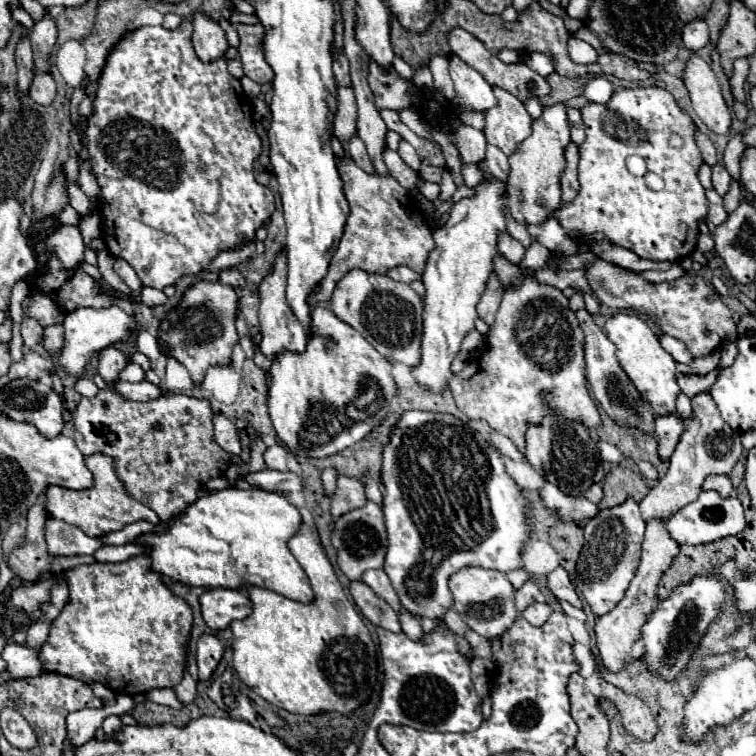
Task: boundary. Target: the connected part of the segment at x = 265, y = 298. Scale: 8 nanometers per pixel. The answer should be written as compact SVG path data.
M284 252L278 254L274 262L274 274L262 282L260 290L260 328L262 328L262 342L260 342L260 352L268 358L274 360L282 352L294 352L300 354L306 348L306 332L302 330L300 322L294 318L290 306L286 304L286 294L284 294L284 280L286 280L286 256Z

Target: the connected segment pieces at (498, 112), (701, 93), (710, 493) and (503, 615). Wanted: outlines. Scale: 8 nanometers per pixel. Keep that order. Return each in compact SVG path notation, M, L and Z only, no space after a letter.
M494 88L494 94L498 98L498 106L486 112L484 134L492 146L510 156L518 150L520 142L532 134L532 118L524 104L510 92Z
M692 54L686 62L686 70L682 76L690 100L694 104L696 114L700 120L714 132L714 134L728 134L732 124L732 114L722 98L722 92L718 88L718 80L712 72L712 68L696 54Z
M702 490L698 500L672 514L666 526L670 530L670 536L680 544L706 544L732 534L740 534L746 526L746 520L744 520L744 508L736 496L724 498L714 490Z
M466 568L450 578L450 592L454 596L454 610L466 622L468 628L486 638L496 638L510 628L510 622L518 618L514 606L514 588L508 582L506 574L498 570L484 568Z

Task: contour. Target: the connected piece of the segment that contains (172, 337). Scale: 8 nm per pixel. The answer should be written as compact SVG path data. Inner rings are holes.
M200 280L192 288L186 290L178 308L170 312L170 316L160 324L158 340L164 350L178 358L190 372L192 382L200 384L210 366L226 366L230 364L232 348L238 344L236 332L236 312L238 312L238 292L232 286L220 282Z

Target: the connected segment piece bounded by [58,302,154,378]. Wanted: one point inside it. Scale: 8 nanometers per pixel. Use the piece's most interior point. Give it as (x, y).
(86, 331)

